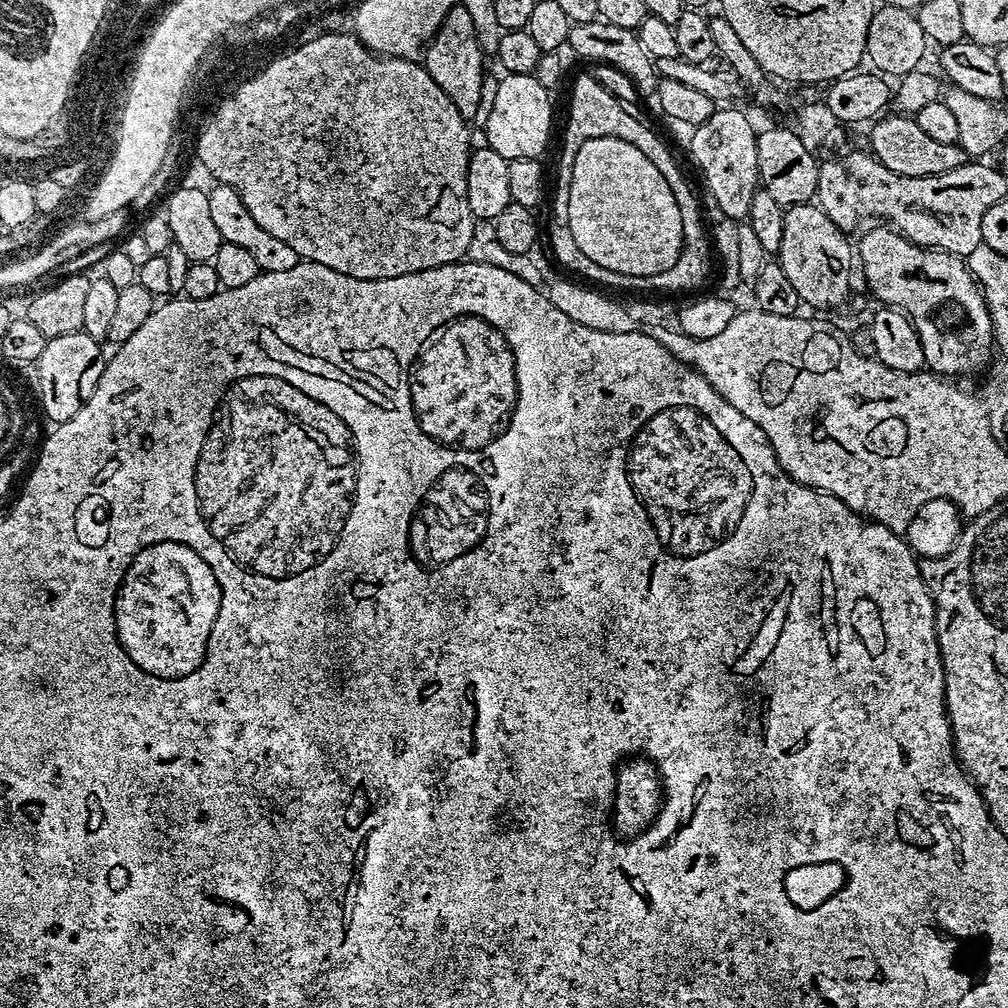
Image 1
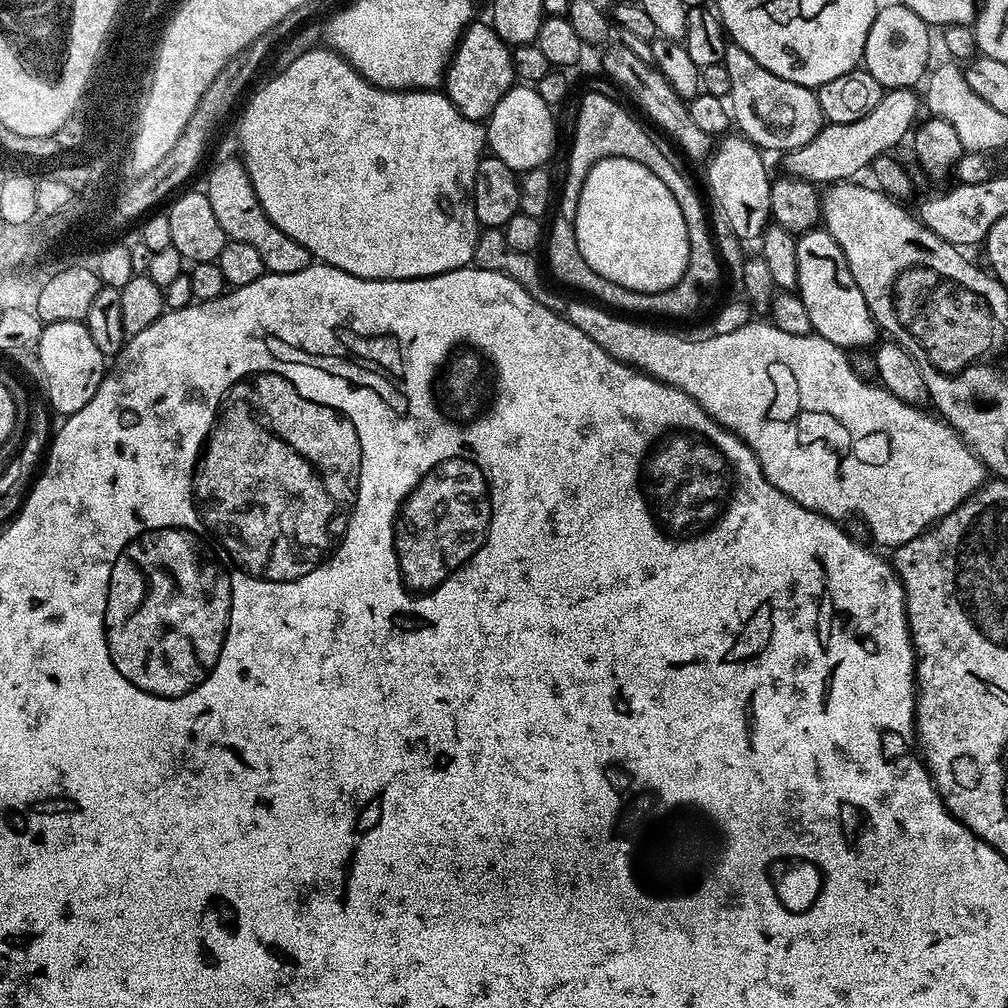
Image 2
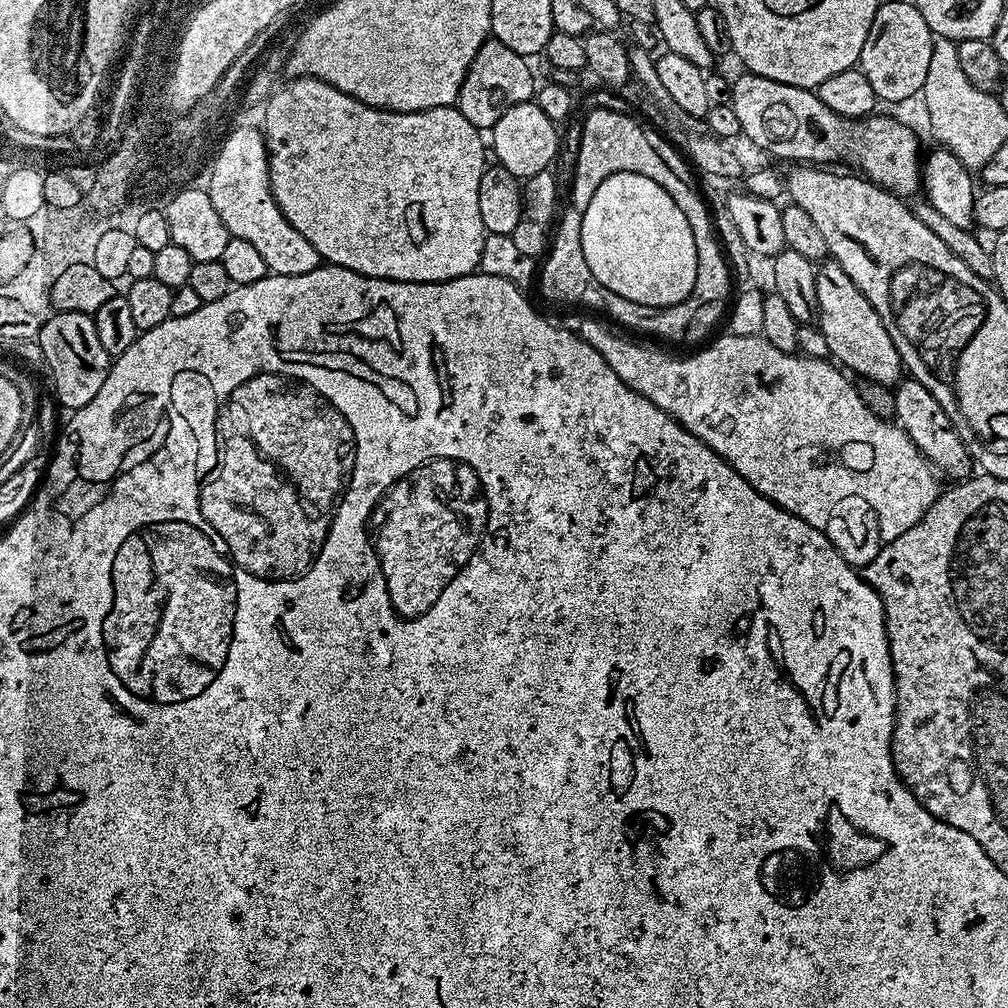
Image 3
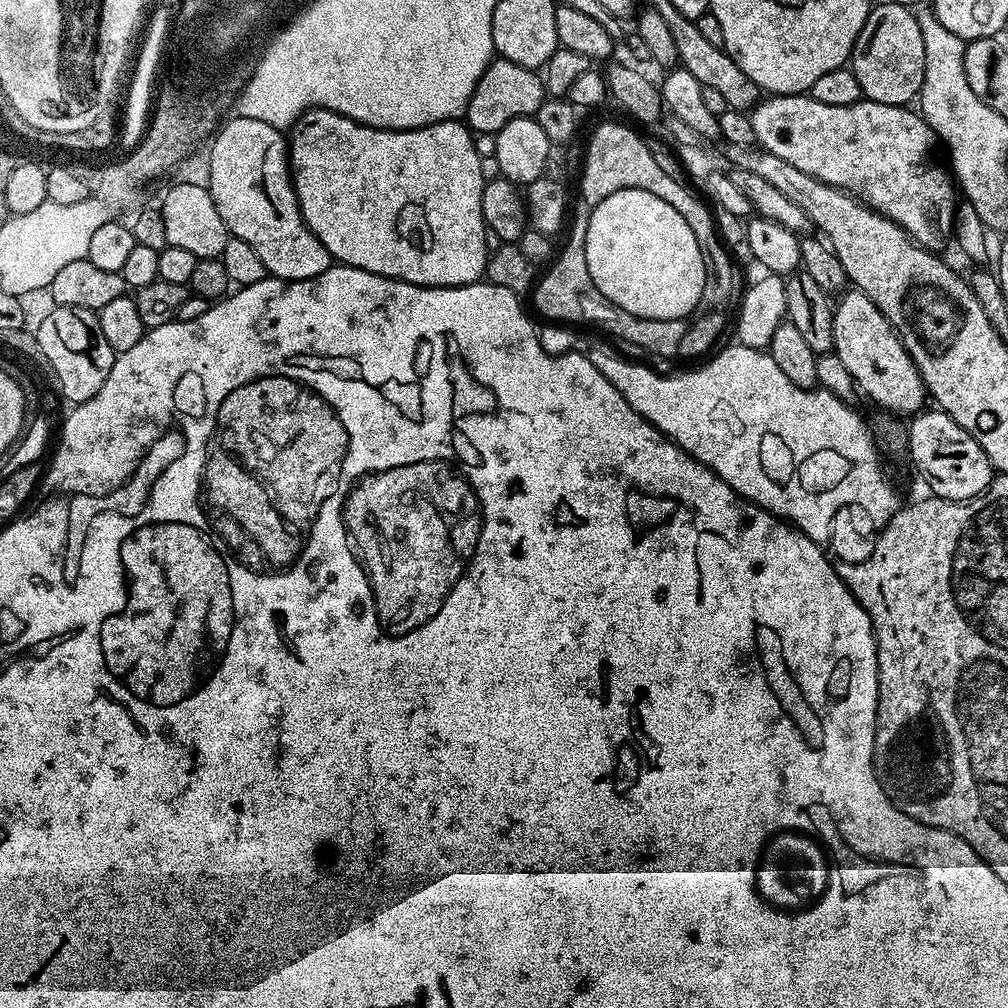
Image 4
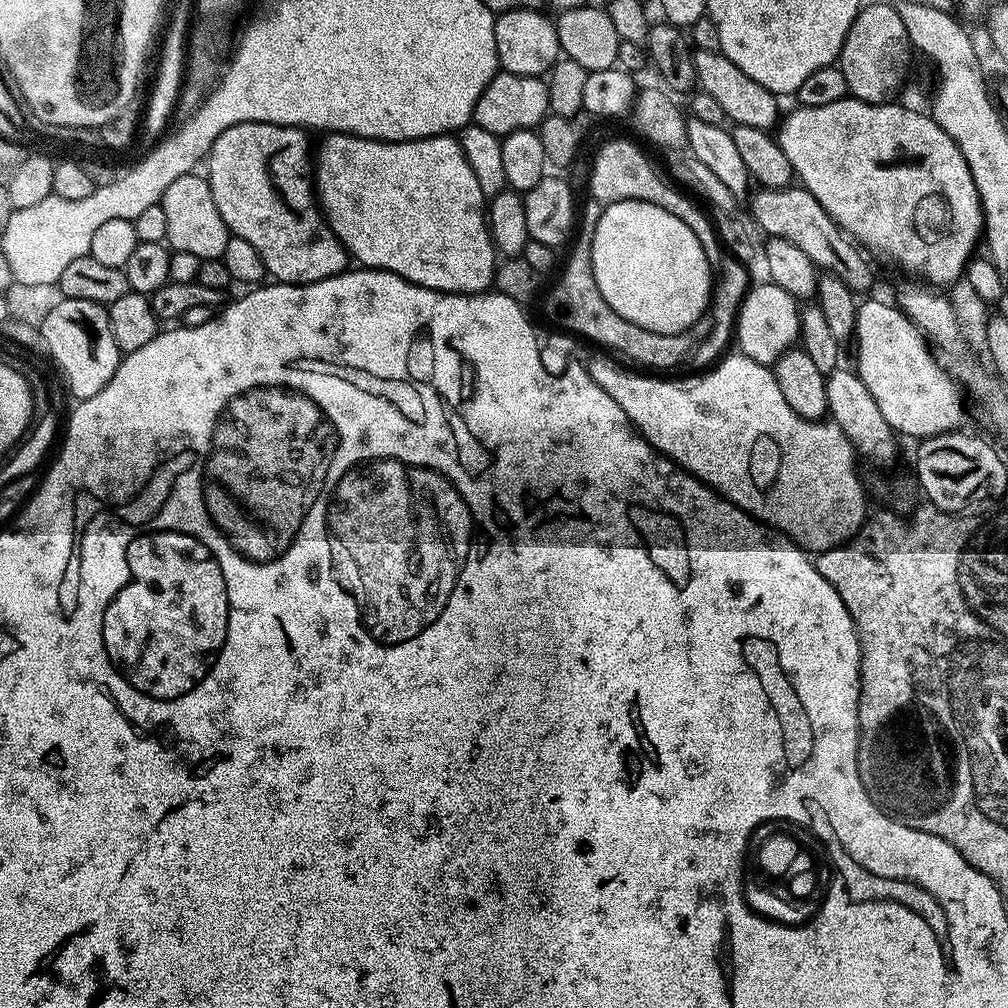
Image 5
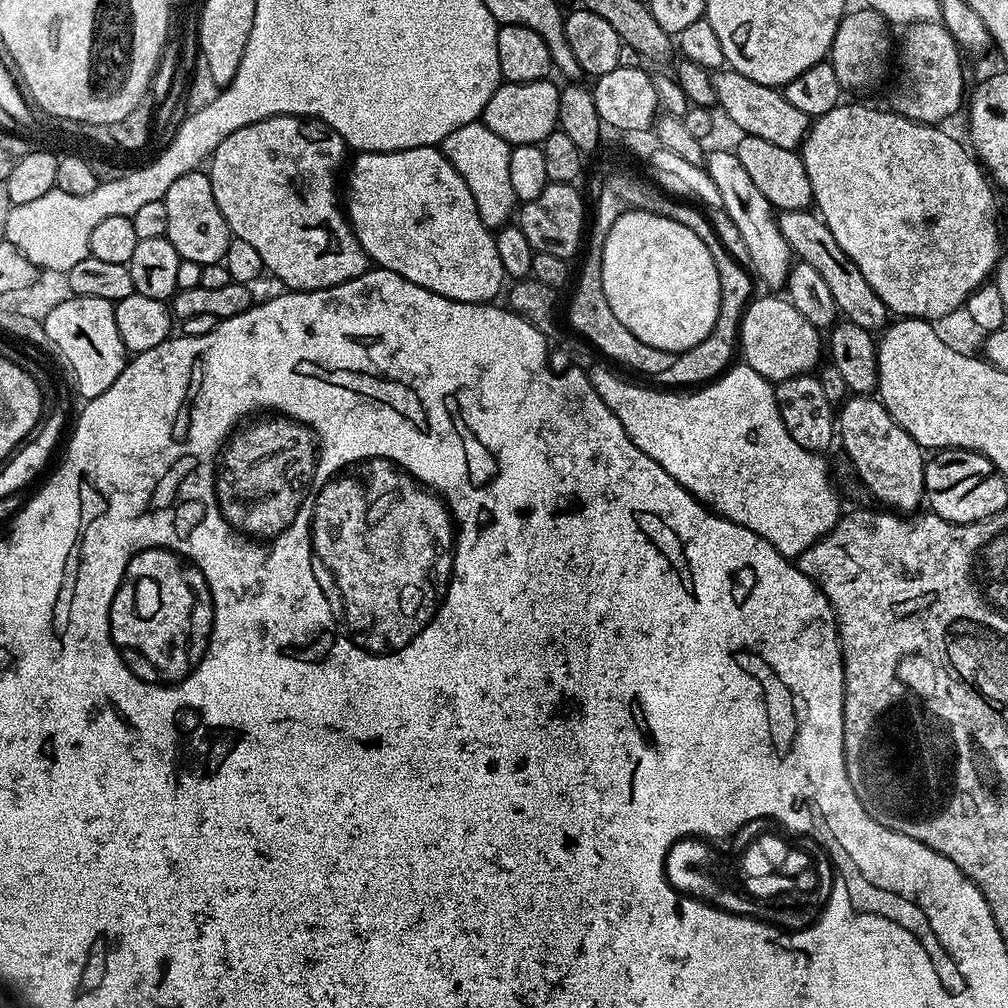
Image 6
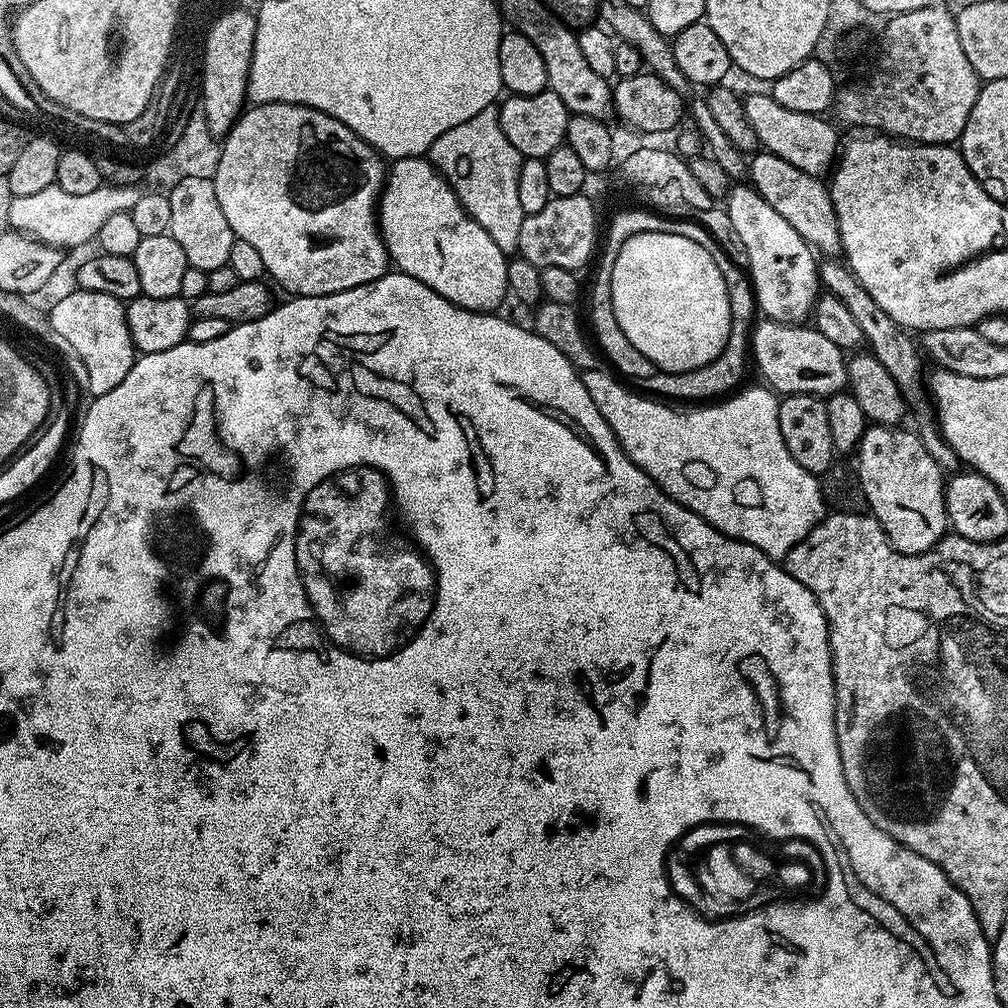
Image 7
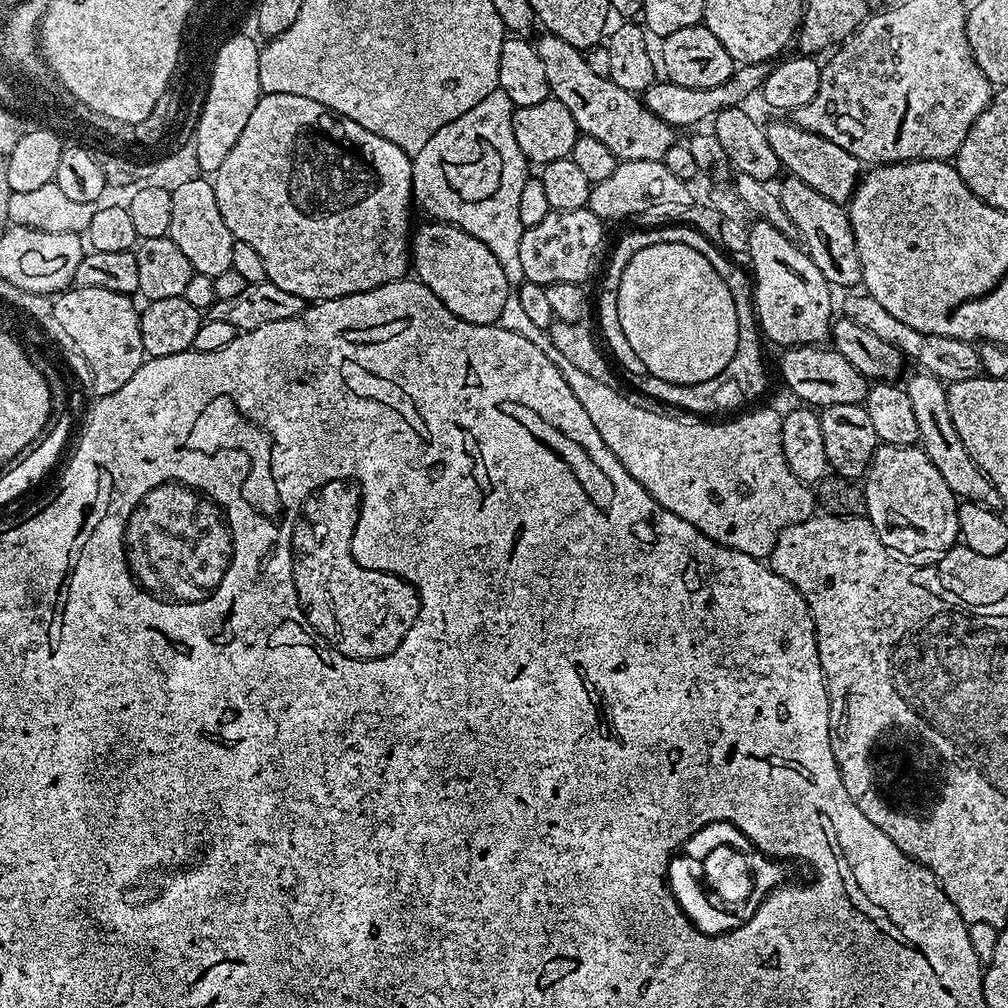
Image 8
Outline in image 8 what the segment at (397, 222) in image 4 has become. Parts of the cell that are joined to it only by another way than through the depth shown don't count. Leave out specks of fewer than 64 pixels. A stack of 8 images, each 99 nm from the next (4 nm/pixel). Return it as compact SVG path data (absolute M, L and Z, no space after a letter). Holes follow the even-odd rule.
M427 222L410 240L410 264L415 279L425 284L458 318L471 324L496 324L510 295L510 285L498 258L478 238L453 224Z

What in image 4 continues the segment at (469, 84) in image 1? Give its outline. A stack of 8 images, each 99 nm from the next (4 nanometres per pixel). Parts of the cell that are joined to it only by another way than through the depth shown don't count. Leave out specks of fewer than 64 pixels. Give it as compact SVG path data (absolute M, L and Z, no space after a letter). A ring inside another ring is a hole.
M496 58L486 66L482 78L478 78L478 86L474 86L466 123L473 133L495 134L502 130L502 126L506 126L506 122L514 122L514 118L535 116L545 98L544 78L539 71L518 66L518 62Z

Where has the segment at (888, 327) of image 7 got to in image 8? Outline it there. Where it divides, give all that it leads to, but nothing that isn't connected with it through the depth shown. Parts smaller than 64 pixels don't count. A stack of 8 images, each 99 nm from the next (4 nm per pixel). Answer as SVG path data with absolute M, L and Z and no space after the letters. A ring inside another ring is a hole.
M923 370L915 374L917 376L910 377L908 384L906 383L906 391L914 409L914 418L918 421L919 447L928 455L930 462L942 474L943 481L957 498L970 504L999 509L1001 502L998 490L992 485L988 475L976 465L974 458L970 458L966 446L962 446L962 438L958 435L958 429L954 427L954 418L950 414L945 381Z

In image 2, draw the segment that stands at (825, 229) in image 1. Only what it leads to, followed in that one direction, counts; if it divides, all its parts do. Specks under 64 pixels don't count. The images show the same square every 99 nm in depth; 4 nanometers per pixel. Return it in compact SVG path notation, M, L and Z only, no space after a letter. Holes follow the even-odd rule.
M820 226L799 233L796 245L798 282L795 291L806 306L812 332L845 350L875 345L878 325L866 306L866 298L862 298L862 290L858 290L858 282L854 282L854 274L850 274L842 246L838 246L832 235Z

